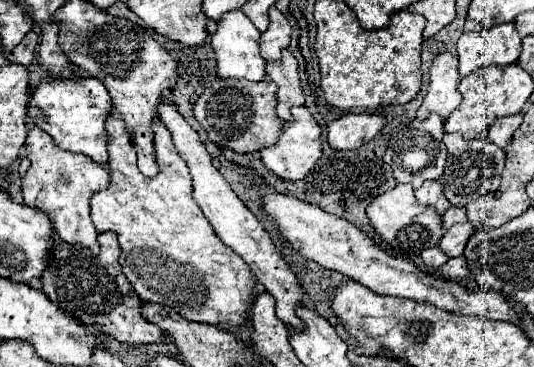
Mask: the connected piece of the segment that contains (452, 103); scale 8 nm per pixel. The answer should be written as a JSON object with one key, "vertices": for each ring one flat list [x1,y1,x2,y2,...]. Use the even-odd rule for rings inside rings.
{"vertices":[[440,53,434,57,430,65,430,89,424,97,422,107,418,109,418,119,426,119,430,113,438,113,446,119,460,105,460,73,456,65,456,53]]}

